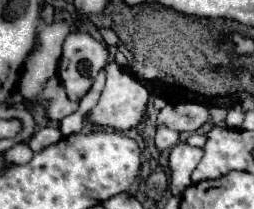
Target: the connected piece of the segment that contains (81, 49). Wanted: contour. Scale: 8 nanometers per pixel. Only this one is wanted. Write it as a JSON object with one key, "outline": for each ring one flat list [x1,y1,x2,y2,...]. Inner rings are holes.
{"outline":[[87,32,69,34,63,44,63,56,57,74,71,100,79,100,93,84,97,72,107,66,109,48]]}

